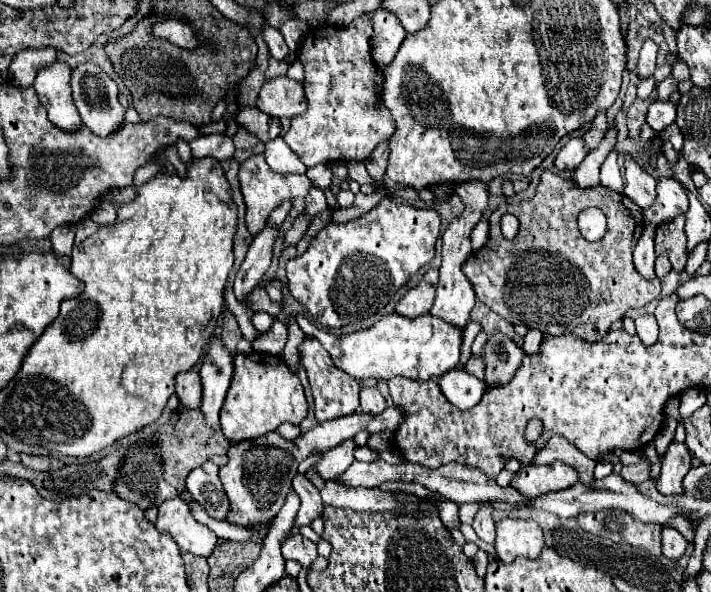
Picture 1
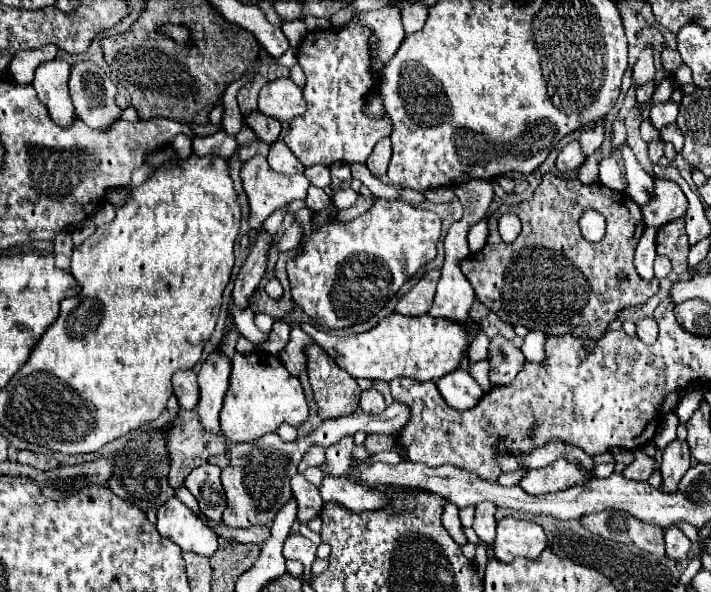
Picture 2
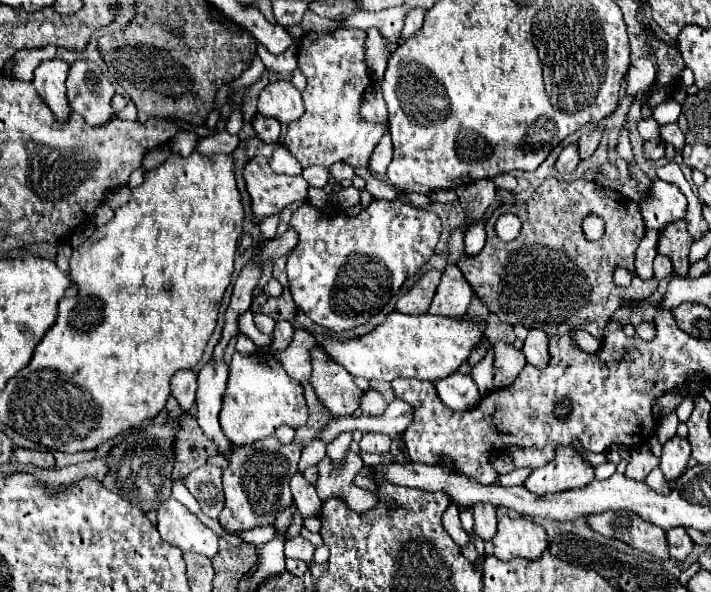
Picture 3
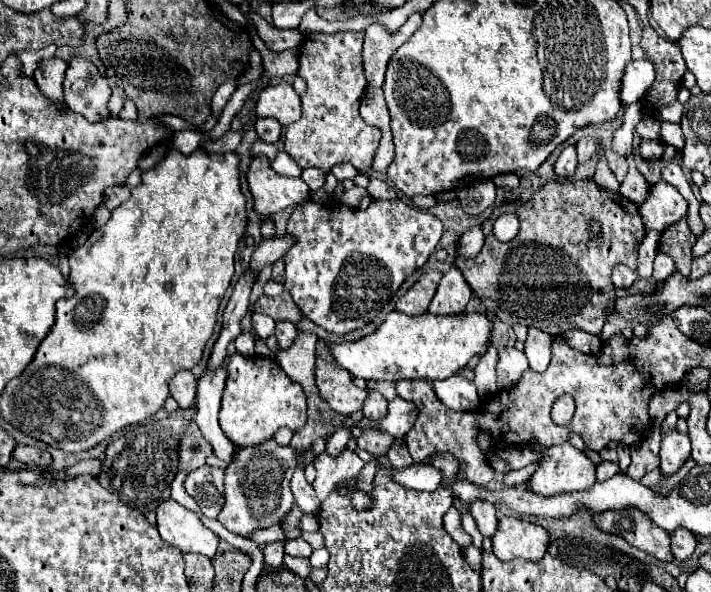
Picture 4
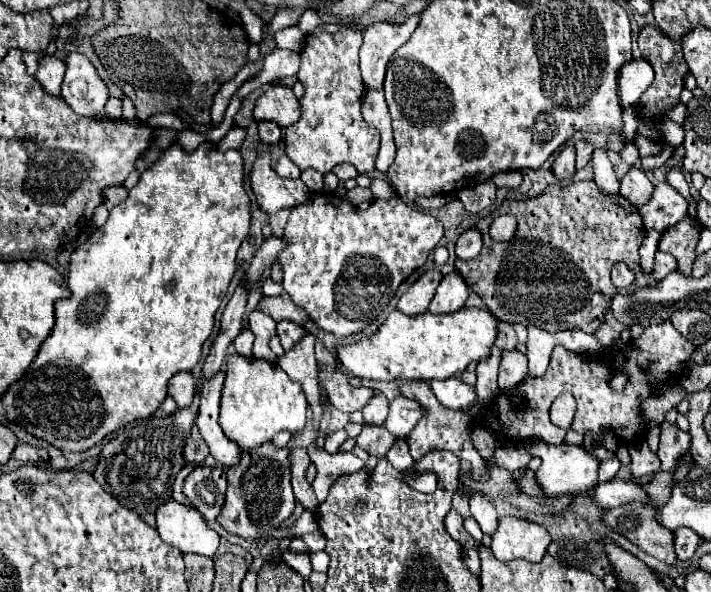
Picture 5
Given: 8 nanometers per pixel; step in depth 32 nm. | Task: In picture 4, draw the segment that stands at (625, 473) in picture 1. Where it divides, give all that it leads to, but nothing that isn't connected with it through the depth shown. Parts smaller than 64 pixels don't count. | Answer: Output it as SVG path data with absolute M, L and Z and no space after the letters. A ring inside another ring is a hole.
M636 444L636 448L630 448L630 456L632 456L632 462L626 470L626 474L632 478L632 480L642 480L644 474L648 474L650 470L658 468L660 460L656 454L650 452L648 444Z

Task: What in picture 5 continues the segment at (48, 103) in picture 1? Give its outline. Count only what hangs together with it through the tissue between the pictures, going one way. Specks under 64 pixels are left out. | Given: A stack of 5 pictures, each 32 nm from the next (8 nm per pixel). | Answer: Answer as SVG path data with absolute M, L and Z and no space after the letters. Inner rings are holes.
M56 56L42 58L40 68L34 74L34 78L40 82L44 92L48 92L52 96L60 96L60 84L62 84L62 78L64 78L64 70L66 70L64 60L60 60Z

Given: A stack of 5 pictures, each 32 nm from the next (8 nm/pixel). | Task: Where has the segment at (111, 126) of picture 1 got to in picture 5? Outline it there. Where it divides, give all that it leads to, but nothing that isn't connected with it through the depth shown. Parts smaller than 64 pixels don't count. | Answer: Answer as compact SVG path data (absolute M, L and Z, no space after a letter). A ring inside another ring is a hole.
M72 52L66 58L66 76L62 82L62 98L80 116L100 120L106 118L104 104L108 100L108 86L98 76L88 58Z

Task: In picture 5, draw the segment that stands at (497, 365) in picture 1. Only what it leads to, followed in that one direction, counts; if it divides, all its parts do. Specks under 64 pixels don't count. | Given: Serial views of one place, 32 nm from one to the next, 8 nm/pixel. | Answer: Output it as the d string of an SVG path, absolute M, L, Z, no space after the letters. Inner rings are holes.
M502 350L502 360L498 368L498 388L508 390L516 386L520 380L524 380L528 372L528 360L526 354L518 350Z

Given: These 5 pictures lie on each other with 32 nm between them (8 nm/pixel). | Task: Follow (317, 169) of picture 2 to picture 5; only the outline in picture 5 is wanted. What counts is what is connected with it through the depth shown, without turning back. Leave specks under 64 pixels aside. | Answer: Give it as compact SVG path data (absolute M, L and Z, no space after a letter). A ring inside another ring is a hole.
M312 168L310 170L304 170L300 178L304 180L304 184L308 184L308 188L312 192L320 192L322 186L324 186L324 176L318 170L312 170Z

